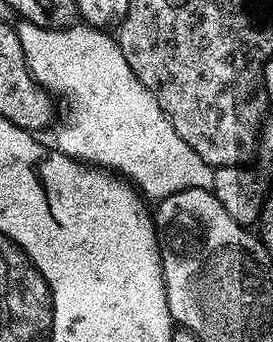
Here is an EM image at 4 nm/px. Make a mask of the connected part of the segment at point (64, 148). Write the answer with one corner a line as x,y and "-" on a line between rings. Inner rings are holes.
22,22
17,25
17,29
30,73
43,88
62,88
63,94
70,99
70,121
58,132
58,151
87,165
123,174
136,183
143,197
154,202
189,188
213,189
215,169
204,162
204,158
200,158
200,154
196,154
196,150
192,150
192,146
188,146
188,142
184,142
180,134
176,134
172,122
164,114
156,98
139,82
136,74
132,74
132,66
128,66
117,39
109,31
91,28
85,22
64,28
41,28

